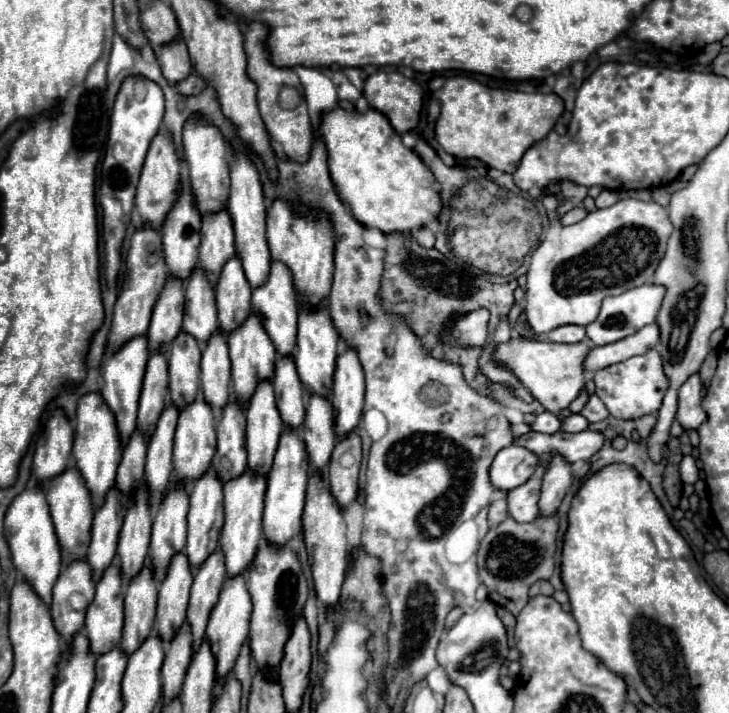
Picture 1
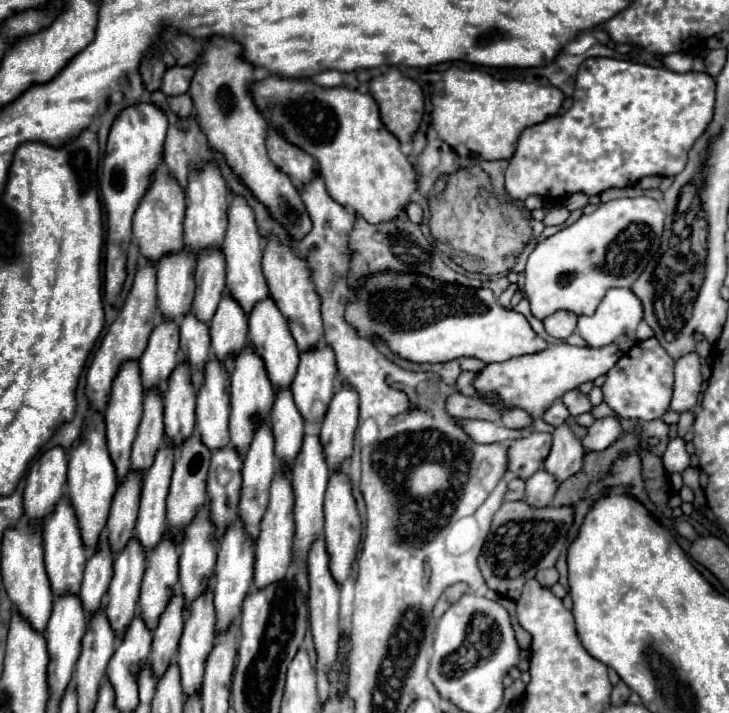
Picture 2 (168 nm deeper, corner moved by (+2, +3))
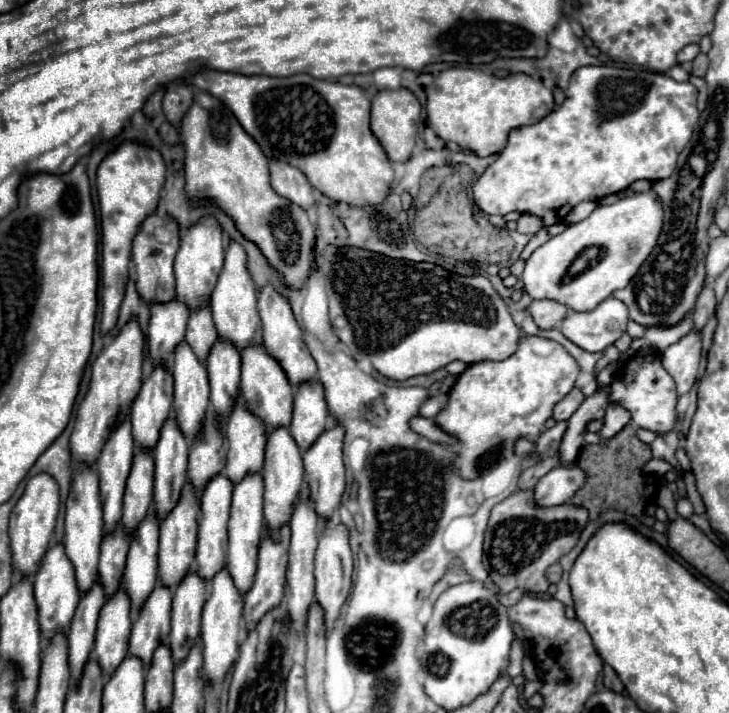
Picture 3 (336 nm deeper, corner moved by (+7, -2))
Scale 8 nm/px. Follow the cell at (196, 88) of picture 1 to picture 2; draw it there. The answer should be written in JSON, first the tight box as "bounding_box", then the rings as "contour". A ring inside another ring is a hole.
{"bounding_box":[170,94,194,116],"contour":[[[190,94],[172,96],[172,98],[170,98],[170,108],[172,108],[178,116],[190,116],[192,110],[194,110],[194,104],[192,104]]]}

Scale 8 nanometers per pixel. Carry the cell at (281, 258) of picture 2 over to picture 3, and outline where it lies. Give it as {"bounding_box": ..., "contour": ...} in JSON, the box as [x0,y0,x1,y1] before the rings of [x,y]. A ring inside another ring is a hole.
{"bounding_box":[257,287,317,387],"contour":[[[263,287],[259,291],[257,309],[259,309],[261,323],[263,323],[263,347],[281,365],[281,369],[287,375],[287,381],[293,387],[313,381],[317,377],[317,363],[313,363],[313,357],[309,355],[309,349],[305,347],[301,339],[301,329],[293,317],[293,311],[287,299],[281,297],[273,287]]]}

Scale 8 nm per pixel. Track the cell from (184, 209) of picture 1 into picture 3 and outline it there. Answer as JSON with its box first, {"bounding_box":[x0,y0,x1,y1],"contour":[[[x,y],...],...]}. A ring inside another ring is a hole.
{"bounding_box":[147,299,189,367],"contour":[[[173,299],[169,303],[155,303],[151,307],[147,345],[153,367],[163,367],[171,359],[175,347],[185,339],[189,309],[185,303]]]}

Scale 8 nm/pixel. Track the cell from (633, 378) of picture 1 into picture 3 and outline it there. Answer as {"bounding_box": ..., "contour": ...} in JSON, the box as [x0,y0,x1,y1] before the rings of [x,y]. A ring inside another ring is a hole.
{"bounding_box":[611,355,677,435],"contour":[[[649,355],[641,359],[629,359],[615,381],[611,383],[611,403],[621,403],[631,411],[631,423],[635,427],[649,429],[657,435],[669,433],[677,423],[677,393],[671,375],[663,369],[659,355]]]}

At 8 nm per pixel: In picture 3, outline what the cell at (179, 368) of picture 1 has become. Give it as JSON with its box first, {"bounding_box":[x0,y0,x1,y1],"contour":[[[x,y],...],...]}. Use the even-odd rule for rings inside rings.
{"bounding_box":[153,417,187,521],"contour":[[[173,417],[161,429],[161,439],[153,449],[155,459],[155,491],[153,509],[155,517],[161,521],[179,503],[181,489],[187,481],[187,439],[181,435]]]}

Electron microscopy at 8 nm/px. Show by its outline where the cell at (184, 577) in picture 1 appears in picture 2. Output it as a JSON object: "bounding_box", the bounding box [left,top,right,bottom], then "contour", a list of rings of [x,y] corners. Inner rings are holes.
{"bounding_box":[150,592,186,678],"contour":[[[174,592],[172,598],[168,600],[166,610],[158,620],[158,626],[154,628],[150,664],[154,666],[156,678],[164,674],[164,670],[178,652],[178,642],[182,636],[182,622],[184,622],[184,606],[186,606],[184,596],[180,592]]]}

